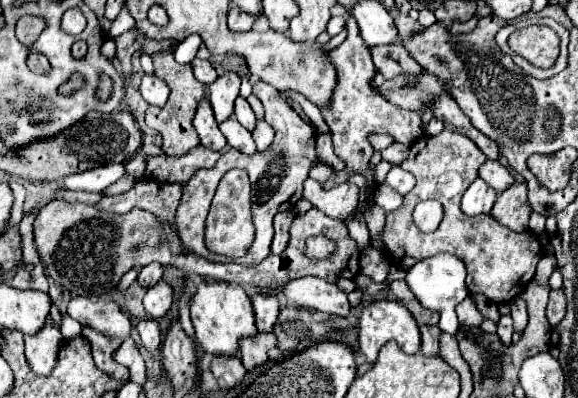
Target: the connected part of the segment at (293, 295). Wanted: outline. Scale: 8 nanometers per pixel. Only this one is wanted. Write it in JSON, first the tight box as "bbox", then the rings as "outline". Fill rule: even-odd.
{"bbox":[256,278,350,316],"outline":[[[298,278],[292,280],[284,290],[272,292],[272,290],[256,290],[264,294],[274,294],[280,302],[290,302],[306,308],[314,308],[326,314],[338,314],[338,316],[348,316],[350,304],[348,296],[344,290],[340,290],[334,282],[326,282],[322,278]]]}

